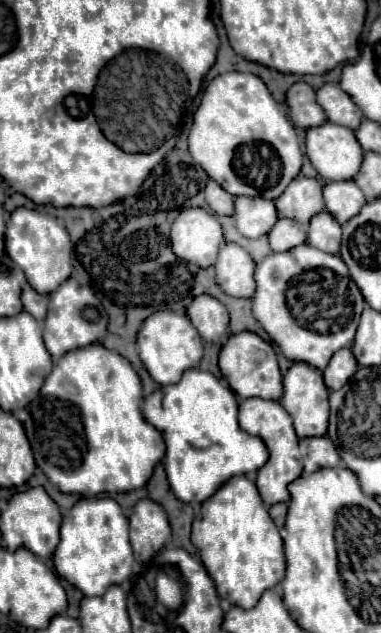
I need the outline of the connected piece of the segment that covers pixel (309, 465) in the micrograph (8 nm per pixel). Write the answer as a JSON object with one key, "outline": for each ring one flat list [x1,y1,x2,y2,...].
{"outline":[[309,437,309,439,303,439,301,445,307,445,307,451,303,457,307,475,321,467,339,467,341,459,337,455,335,445,329,441,329,437]]}

